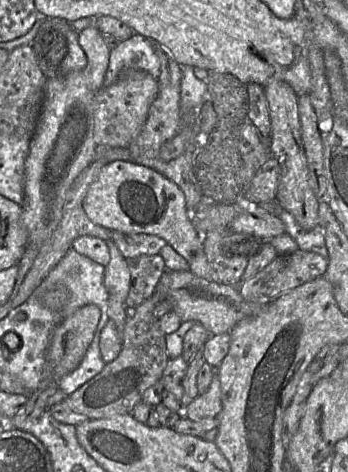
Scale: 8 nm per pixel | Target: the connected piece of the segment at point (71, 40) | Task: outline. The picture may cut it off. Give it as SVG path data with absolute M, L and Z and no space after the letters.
M45 18L32 42L36 62L46 79L84 71L87 58L70 22Z

